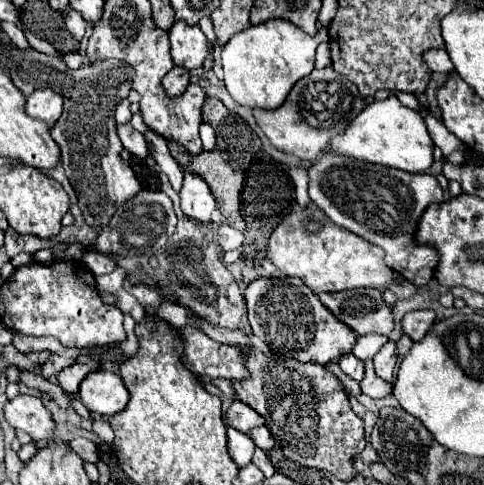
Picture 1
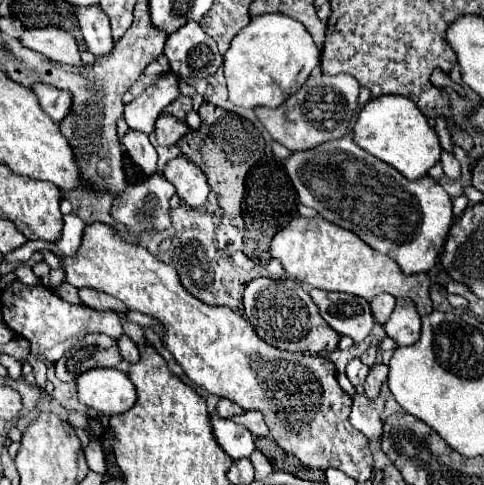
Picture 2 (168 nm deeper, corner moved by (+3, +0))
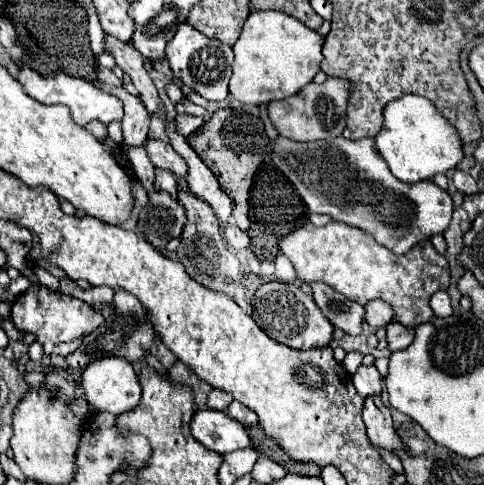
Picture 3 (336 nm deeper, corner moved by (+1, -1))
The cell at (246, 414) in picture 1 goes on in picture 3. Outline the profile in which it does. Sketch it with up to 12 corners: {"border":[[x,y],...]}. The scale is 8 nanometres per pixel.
{"border":[[213,390],[207,398],[209,408],[223,410],[233,402],[233,396]]}

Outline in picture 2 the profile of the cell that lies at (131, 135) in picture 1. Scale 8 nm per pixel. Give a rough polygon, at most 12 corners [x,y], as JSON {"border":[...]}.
{"border":[[129,131],[123,141],[147,177],[157,171],[157,151],[149,137]]}

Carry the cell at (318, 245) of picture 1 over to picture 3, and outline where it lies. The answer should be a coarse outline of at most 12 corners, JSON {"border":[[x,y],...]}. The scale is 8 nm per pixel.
{"border":[[343,222],[281,238],[301,282],[405,326],[429,322],[449,264],[429,240],[395,256]]}

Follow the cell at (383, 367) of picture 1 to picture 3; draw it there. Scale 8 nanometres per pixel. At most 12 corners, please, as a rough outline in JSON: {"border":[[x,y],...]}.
{"border":[[381,396],[363,406],[367,436],[375,448],[403,448]]}

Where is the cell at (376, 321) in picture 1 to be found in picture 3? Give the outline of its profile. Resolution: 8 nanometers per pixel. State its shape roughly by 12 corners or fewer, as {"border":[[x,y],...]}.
{"border":[[315,282],[323,316],[351,336],[363,334],[365,308]]}

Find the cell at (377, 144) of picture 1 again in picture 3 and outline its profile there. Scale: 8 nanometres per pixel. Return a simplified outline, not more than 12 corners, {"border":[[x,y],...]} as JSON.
{"border":[[423,96],[387,104],[375,148],[403,182],[453,170],[457,130]]}

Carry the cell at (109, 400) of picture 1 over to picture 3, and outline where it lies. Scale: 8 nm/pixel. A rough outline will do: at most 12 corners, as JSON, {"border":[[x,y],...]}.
{"border":[[121,358],[83,370],[87,400],[115,416],[133,410],[141,386]]}

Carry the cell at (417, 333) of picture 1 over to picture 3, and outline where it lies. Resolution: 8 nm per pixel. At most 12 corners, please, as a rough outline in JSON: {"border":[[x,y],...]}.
{"border":[[387,324],[391,352],[407,348],[415,338],[415,328]]}

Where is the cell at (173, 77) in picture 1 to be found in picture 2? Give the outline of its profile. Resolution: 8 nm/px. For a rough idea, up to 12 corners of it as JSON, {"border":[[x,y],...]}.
{"border":[[169,73],[125,103],[133,131],[151,133],[161,111],[179,97]]}

